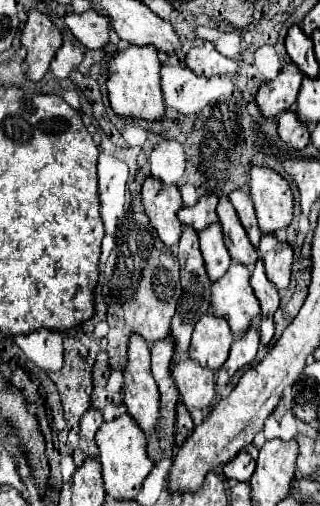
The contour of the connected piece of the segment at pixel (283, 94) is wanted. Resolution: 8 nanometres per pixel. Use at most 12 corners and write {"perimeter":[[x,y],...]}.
{"perimeter":[[286,63],[274,81],[258,89],[264,119],[292,109],[304,75]]}

